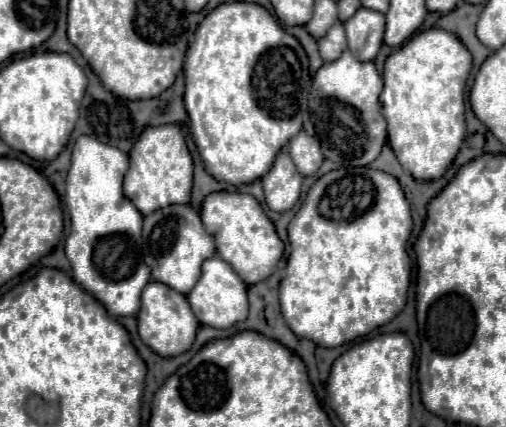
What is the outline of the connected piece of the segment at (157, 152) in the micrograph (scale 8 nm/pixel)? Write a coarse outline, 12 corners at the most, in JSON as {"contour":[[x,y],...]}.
{"contour":[[175,124],[145,128],[123,192],[147,216],[189,204],[193,160]]}

